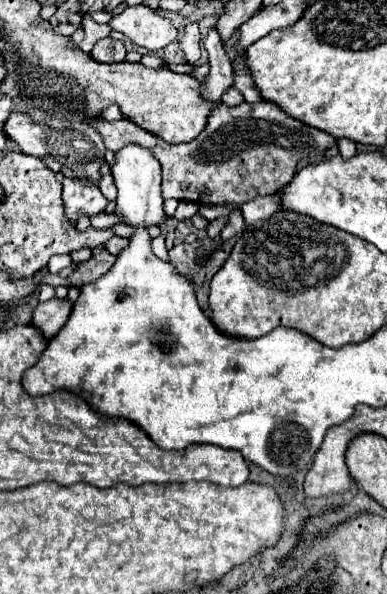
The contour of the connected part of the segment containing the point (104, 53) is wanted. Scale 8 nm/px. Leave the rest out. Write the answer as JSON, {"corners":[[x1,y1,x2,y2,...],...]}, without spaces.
{"corners":[[102,38,102,40,96,42,96,46,92,48,90,56,92,56,94,60,106,62,106,64,124,62,124,58,126,58,126,48,124,48,124,42,120,42,120,40]]}

